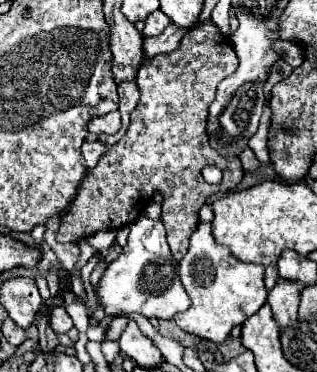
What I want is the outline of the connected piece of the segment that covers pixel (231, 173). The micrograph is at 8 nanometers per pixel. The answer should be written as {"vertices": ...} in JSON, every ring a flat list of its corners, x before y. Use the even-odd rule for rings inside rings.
{"vertices":[[211,20,191,28,177,50,145,60,135,78,141,98,131,112,129,130,83,178,75,200,61,216,57,240,79,242,99,230,119,230,125,224,133,224,143,214,145,200,159,192,163,194,161,222,167,230,167,242,173,258,181,260,205,200,215,192,235,190,243,178,241,162,209,148,205,132,207,108,213,102,217,84,235,68,237,56],[211,164,223,172,219,184,209,184,201,176,201,170]]}

